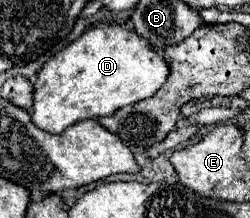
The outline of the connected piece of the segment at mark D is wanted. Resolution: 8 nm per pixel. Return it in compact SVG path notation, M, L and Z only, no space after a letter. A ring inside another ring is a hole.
M105 24L87 28L77 40L47 60L37 76L33 124L49 134L61 134L85 118L111 116L121 106L153 96L165 84L169 64L135 30Z

